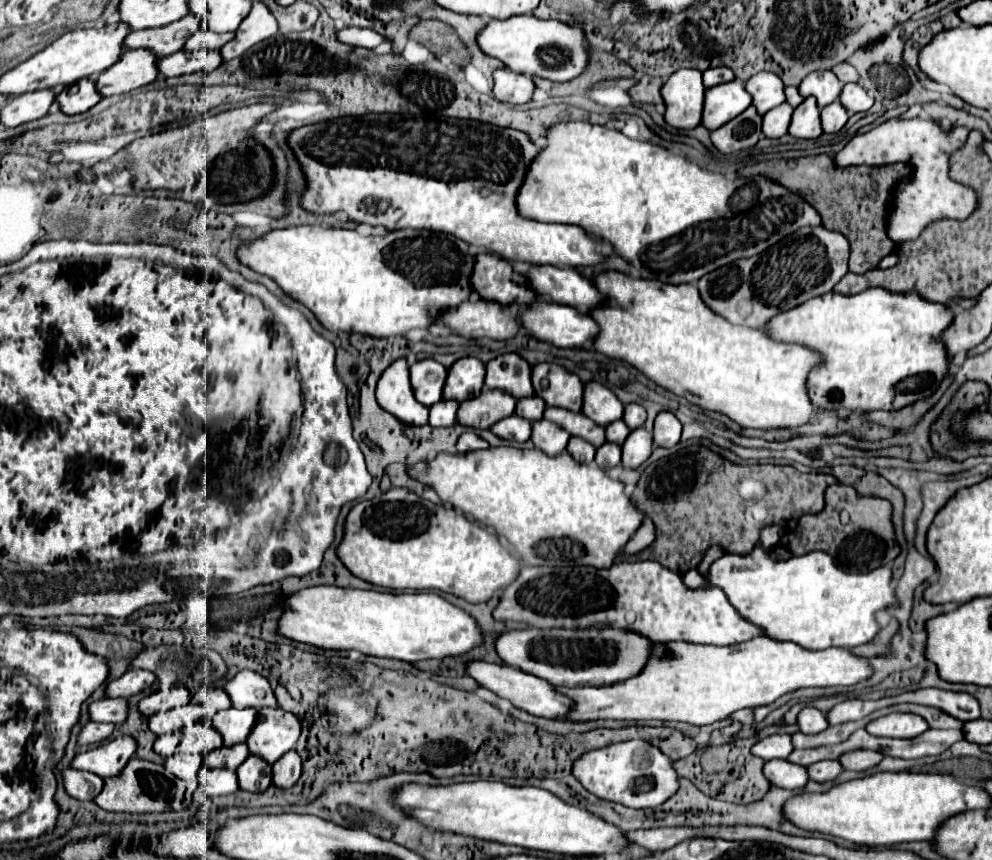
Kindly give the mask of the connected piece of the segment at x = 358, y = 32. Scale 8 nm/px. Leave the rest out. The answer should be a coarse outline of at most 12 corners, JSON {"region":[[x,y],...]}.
{"region":[[341,28],[337,40],[349,46],[375,48],[385,36],[367,28]]}

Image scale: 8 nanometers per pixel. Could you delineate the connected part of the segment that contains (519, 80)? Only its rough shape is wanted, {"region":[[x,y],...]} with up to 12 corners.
{"region":[[509,68],[495,70],[493,94],[507,104],[527,104],[535,84]]}

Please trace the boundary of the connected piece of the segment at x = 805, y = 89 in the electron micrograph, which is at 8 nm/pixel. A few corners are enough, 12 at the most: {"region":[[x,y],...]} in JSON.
{"region":[[831,70],[811,72],[801,80],[803,98],[815,96],[825,108],[841,94],[841,82]]}

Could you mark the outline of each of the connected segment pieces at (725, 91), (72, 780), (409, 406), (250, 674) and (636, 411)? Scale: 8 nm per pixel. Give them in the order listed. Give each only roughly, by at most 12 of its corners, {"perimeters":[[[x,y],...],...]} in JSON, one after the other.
{"perimeters":[[[741,80],[705,90],[701,124],[717,130],[751,106]],[[63,770],[67,794],[77,800],[95,800],[103,778],[93,772]],[[395,360],[377,382],[377,404],[397,420],[427,424],[429,408]],[[241,670],[227,678],[233,708],[277,708],[265,676]],[[627,404],[623,422],[629,430],[641,428],[645,422],[645,408]]]}

